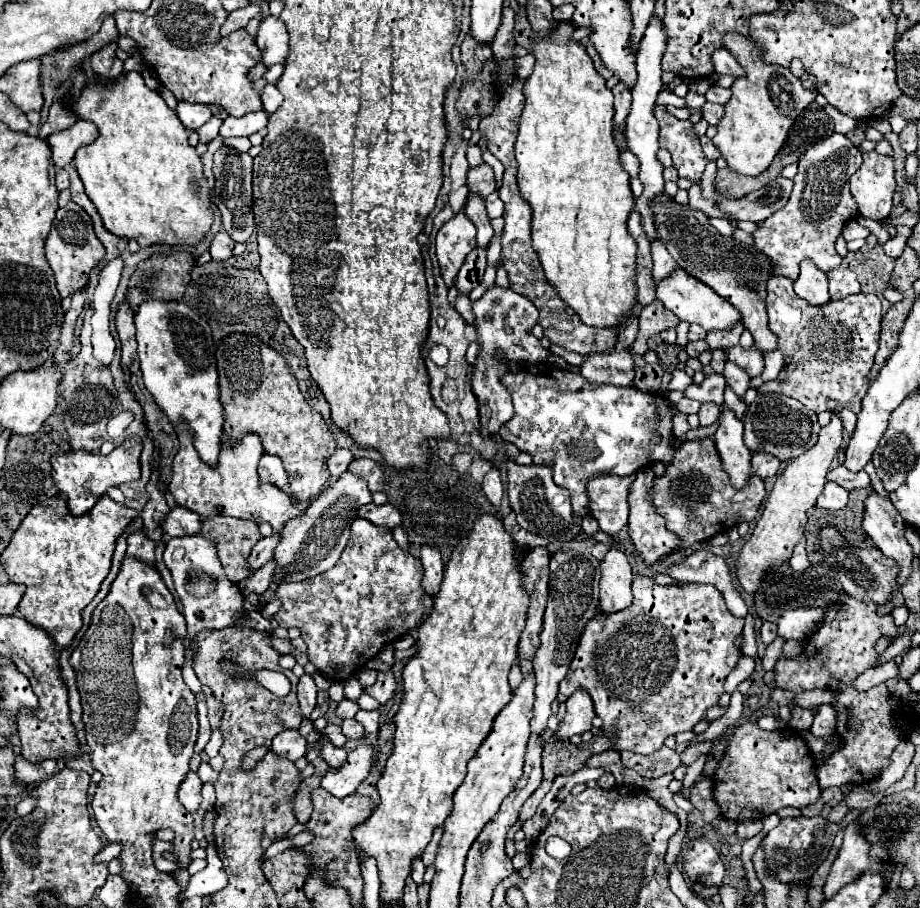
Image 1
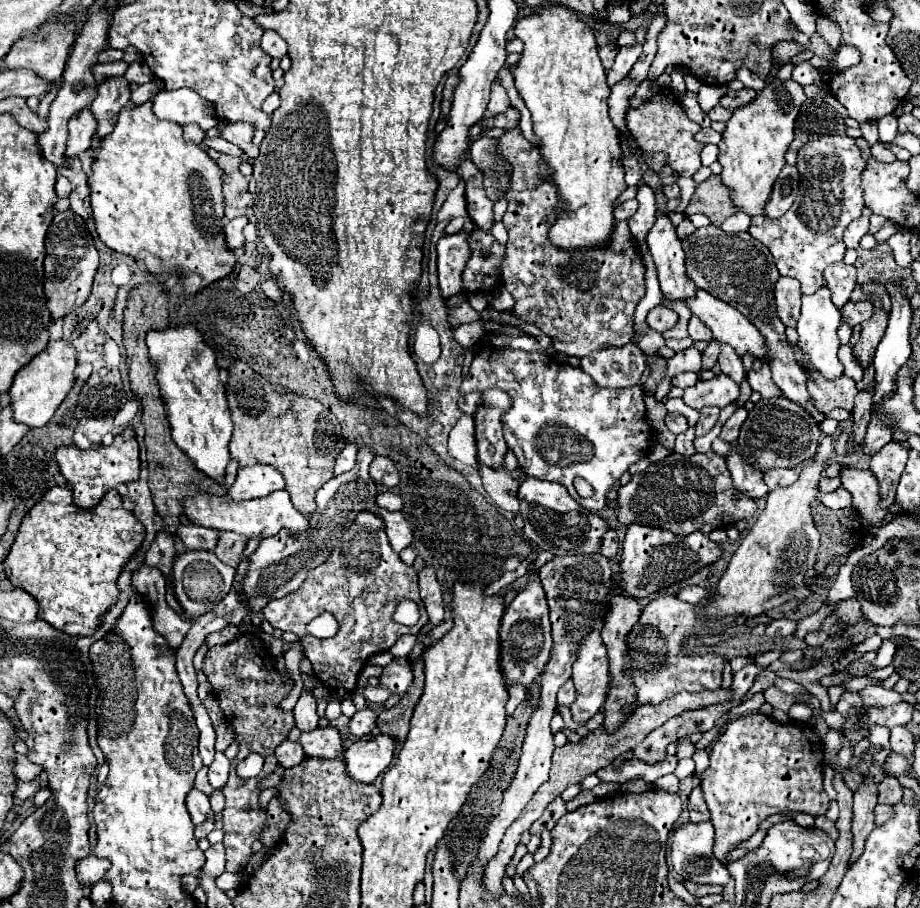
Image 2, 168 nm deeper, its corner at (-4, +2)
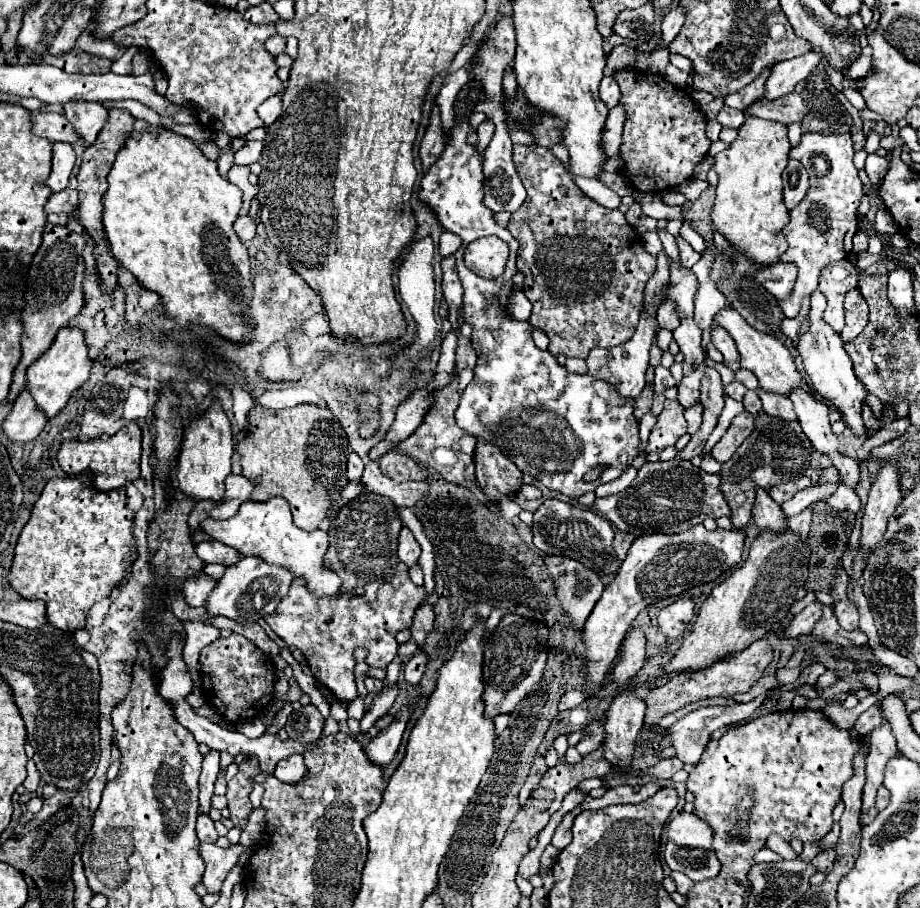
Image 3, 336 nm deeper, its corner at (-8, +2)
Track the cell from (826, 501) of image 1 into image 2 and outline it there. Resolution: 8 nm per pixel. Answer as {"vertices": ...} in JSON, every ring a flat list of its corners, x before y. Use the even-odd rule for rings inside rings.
{"vertices":[[841,486,837,488,835,492,829,492,829,494,821,494,819,498,827,508,833,508,833,510,839,510,839,508,851,508,851,494]]}

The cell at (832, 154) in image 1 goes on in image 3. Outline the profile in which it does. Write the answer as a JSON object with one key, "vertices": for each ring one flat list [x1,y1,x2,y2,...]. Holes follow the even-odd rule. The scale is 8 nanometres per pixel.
{"vertices":[[849,132,829,136,803,134,801,144,789,152,789,158,799,160,809,172,809,190,801,204,791,210,791,220,783,228,789,248,779,262,791,262,799,272,791,298,779,302,787,318,795,318,801,310,803,298,809,298,817,290,821,270,835,260,845,260,851,252,851,238,857,232,857,208,865,196,859,170,853,164,853,154,855,148]]}

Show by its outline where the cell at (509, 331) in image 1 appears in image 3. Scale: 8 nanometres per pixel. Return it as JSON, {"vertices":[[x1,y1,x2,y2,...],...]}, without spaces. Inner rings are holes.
{"vertices":[[479,438,477,446,475,446,475,474,477,474,479,486,483,488,483,492,487,494,489,500,507,498,507,496,515,494,523,484,521,470,493,442,485,442,483,438]]}

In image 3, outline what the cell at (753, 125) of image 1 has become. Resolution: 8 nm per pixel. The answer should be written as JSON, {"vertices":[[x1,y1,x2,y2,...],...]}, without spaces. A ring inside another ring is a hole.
{"vertices":[[747,116,739,128,739,136,727,146,727,150,715,156,713,168,719,174,719,184,713,224,729,242,763,266,777,262,787,250,781,230,789,222,789,212,783,204,781,174,789,162,789,150,791,144,787,138,787,124]]}

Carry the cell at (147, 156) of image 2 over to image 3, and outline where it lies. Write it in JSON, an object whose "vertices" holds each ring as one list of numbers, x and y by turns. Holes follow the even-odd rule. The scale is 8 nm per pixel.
{"vertices":[[151,128,143,130,143,132,131,132,125,140,125,146,117,152,117,158,113,162,113,168,107,176,107,182,109,182,109,188,103,196,103,228,105,228,105,234,107,234,107,240,111,244,111,252,113,256,131,272,135,274,135,278,147,288,147,290,153,290,157,294,161,294,163,298,163,304,165,304,165,312,167,316,171,316,173,320,177,320,179,326,187,326,187,324,203,324,203,326,211,326,213,330,217,330,221,336,225,336,227,340,231,342,247,342,251,338,251,326,247,322,243,322,241,314,243,310,247,308,247,304,251,302,251,296,253,296,253,284,251,284,251,266,247,262,247,248,243,248,243,244,239,242,237,234,233,232,233,222,237,220,239,216,239,208,241,208,241,198,243,198,243,192,231,184,225,176,219,174,217,170,217,164,213,160,209,160,201,148,189,140,187,136,181,136,169,128,157,128,157,136,153,136]]}

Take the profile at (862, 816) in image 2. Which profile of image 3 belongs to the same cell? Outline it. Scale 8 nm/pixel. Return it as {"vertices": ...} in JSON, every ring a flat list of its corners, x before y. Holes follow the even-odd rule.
{"vertices":[[881,724,871,732,869,738,869,752,865,758,865,772,867,780,863,786,863,808,861,812,867,812,875,806,875,796,879,786,883,784,883,770,885,764,891,760,891,756,897,756,897,740,889,724]]}

